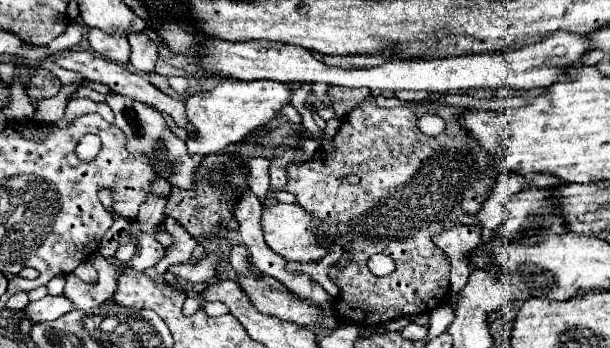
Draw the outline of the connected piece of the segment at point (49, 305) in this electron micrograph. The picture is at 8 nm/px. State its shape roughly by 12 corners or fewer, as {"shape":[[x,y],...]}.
{"shape":[[64,295],[28,303],[18,317],[32,323],[54,321],[72,311]]}

